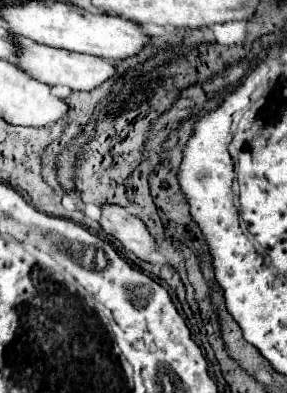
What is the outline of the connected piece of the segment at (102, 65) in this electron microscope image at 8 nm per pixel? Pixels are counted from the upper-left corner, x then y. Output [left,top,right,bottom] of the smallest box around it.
[16,40,119,90]

